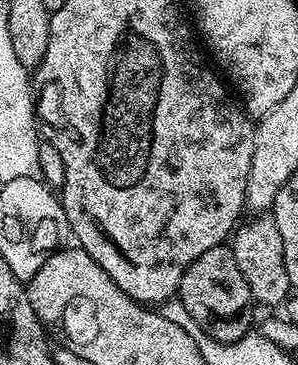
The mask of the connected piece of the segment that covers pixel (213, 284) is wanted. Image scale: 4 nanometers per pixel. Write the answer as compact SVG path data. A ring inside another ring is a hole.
M230 245L208 249L208 253L200 253L196 261L186 266L186 272L181 277L178 301L200 325L200 329L204 329L204 333L216 341L231 343L251 334L249 321L242 319L246 315L245 308L252 303L250 289L244 275L237 268L236 257Z

